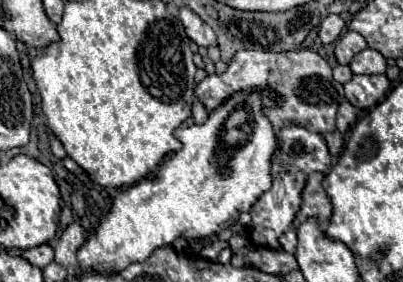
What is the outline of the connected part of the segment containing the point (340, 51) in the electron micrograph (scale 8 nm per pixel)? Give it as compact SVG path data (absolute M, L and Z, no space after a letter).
M348 31L348 33L336 43L334 55L336 55L338 63L348 65L348 63L352 61L352 57L354 57L358 51L362 51L362 49L366 49L366 41L364 41L364 37L362 37L360 33Z

